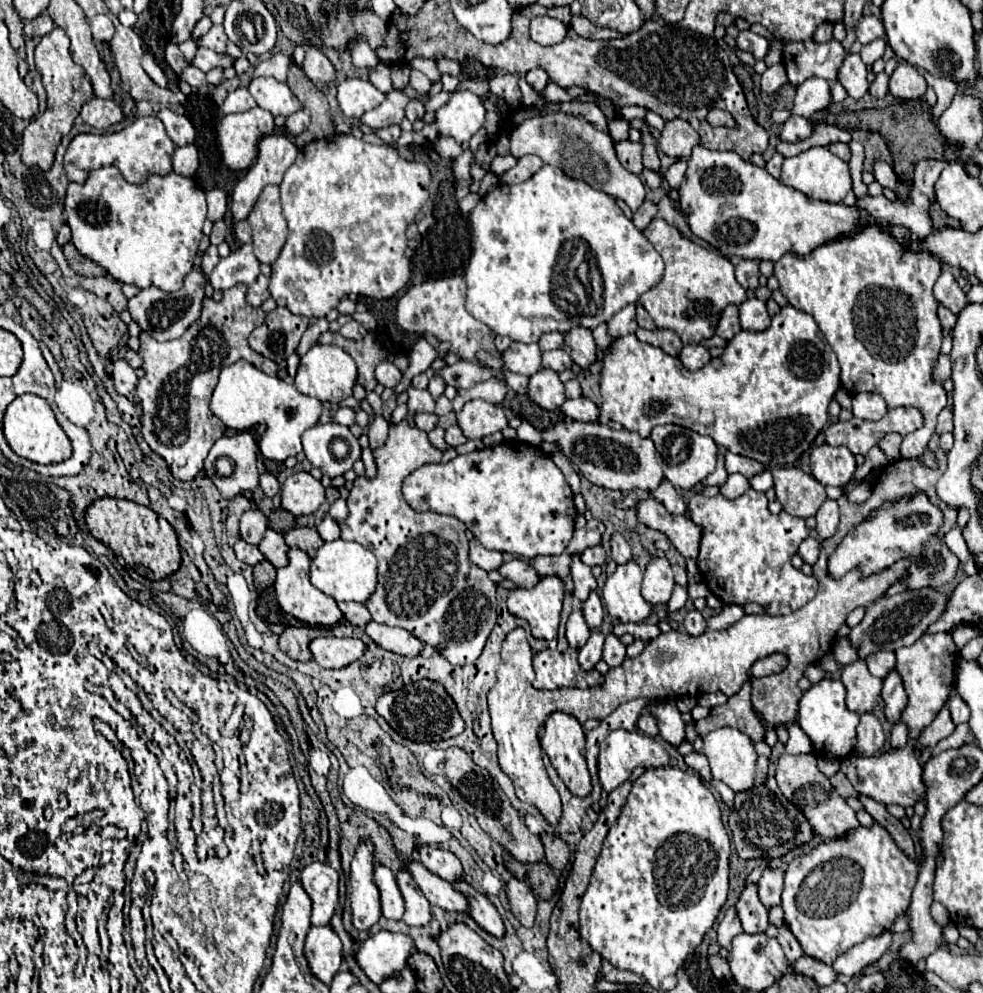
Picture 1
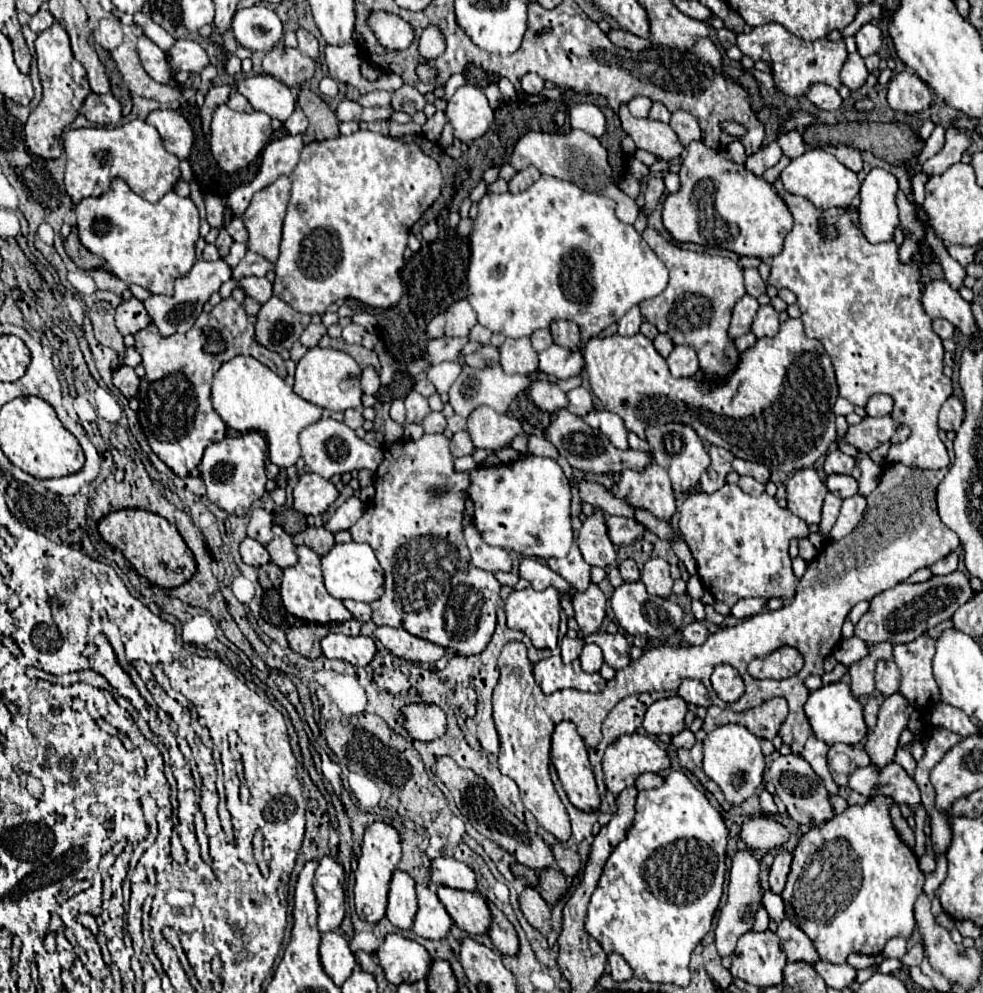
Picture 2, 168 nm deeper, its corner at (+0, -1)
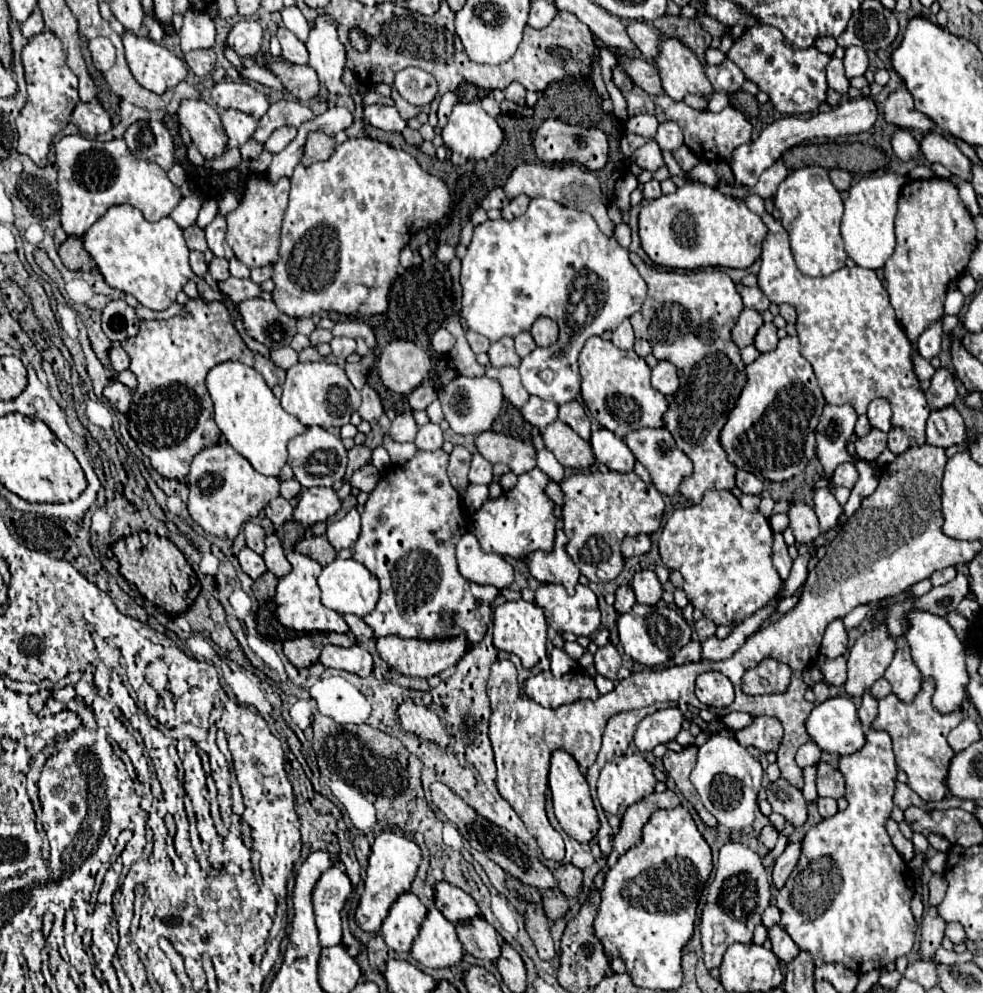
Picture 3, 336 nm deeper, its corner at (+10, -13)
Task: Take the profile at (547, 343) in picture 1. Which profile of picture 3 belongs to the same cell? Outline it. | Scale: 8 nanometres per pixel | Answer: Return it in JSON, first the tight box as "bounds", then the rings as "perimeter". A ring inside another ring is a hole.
{"bounds":[514,330,536,358],"perimeter":[[[528,330],[516,334],[516,336],[514,336],[514,344],[516,344],[516,354],[518,354],[520,358],[524,358],[526,354],[530,354],[530,352],[536,348],[536,344],[534,344],[534,340],[532,340],[532,336],[530,336]]]}

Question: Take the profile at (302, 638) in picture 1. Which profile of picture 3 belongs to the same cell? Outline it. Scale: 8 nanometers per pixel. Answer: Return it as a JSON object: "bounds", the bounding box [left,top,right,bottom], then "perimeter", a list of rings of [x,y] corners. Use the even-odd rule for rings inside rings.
{"bounds":[284,634,328,668],"perimeter":[[[306,634],[284,642],[284,654],[296,668],[308,668],[312,662],[314,664],[318,662],[320,650],[324,648],[326,642],[328,638],[324,634],[314,634],[314,642],[312,642],[312,636]]]}

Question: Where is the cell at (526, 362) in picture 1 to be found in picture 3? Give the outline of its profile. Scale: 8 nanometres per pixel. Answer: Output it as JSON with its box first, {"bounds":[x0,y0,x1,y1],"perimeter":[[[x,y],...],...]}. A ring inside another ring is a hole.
{"bounds":[488,336,520,366],"perimeter":[[[504,336],[490,344],[488,356],[492,366],[520,366],[520,356],[514,350],[514,340],[510,336]]]}

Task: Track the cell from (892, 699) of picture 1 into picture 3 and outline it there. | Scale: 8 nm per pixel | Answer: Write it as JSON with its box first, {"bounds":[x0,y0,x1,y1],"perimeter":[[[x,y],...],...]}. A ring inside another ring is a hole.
{"bounds":[776,730,918,974],"perimeter":[[[870,730],[866,744],[852,756],[838,758],[838,770],[846,780],[848,808],[832,818],[822,820],[802,840],[802,856],[792,870],[786,886],[776,898],[776,906],[782,910],[780,926],[792,936],[800,950],[814,954],[814,964],[840,962],[852,972],[866,974],[880,970],[896,958],[908,954],[914,946],[918,924],[910,912],[910,900],[914,896],[914,878],[908,864],[896,852],[890,836],[884,828],[894,808],[892,796],[896,788],[896,762],[892,752],[892,740],[886,732]]]}

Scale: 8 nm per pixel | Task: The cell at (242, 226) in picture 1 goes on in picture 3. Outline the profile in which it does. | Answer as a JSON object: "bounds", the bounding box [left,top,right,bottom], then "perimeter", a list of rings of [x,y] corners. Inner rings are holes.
{"bounds":[206,216,234,260],"perimeter":[[[216,216],[208,226],[206,226],[206,240],[208,248],[216,258],[226,258],[230,260],[234,256],[232,248],[226,242],[226,220],[222,216]]]}

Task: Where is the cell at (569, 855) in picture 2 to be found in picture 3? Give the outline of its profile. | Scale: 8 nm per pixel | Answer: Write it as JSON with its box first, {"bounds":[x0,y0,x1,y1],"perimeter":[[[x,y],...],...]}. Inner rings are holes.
{"bounds":[554,864,582,898],"perimeter":[[[558,864],[558,868],[554,868],[554,876],[558,880],[558,888],[568,898],[578,898],[582,888],[582,870],[572,864]]]}

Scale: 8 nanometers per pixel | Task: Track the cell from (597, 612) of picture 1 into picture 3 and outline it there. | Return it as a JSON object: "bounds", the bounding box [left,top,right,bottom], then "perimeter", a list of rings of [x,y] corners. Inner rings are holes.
{"bounds":[536,584,600,636],"perimeter":[[[542,584],[536,590],[536,604],[558,632],[592,636],[600,626],[598,598],[588,586],[578,584],[574,596],[570,596],[560,584]]]}

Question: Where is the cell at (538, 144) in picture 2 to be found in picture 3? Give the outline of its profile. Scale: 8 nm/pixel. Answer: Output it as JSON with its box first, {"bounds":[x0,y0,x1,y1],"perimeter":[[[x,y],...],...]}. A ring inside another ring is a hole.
{"bounds":[504,164,614,234],"perimeter":[[[522,164],[518,166],[512,176],[508,178],[506,186],[504,186],[504,192],[506,196],[512,200],[520,194],[526,194],[528,198],[548,198],[548,200],[556,200],[568,208],[574,208],[574,210],[582,210],[582,212],[588,212],[598,228],[604,232],[604,234],[614,234],[614,224],[612,220],[608,218],[608,210],[602,202],[602,192],[600,192],[600,182],[598,178],[594,176],[594,172],[588,172],[584,170],[582,166],[578,164],[564,164],[564,166],[552,166],[552,164]]]}

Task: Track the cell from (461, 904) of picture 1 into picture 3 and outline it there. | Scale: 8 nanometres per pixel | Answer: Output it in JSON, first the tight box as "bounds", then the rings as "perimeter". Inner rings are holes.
{"bounds":[456,916,502,962],"perimeter":[[[482,916],[474,918],[474,922],[458,922],[456,930],[460,942],[464,944],[464,950],[474,958],[490,962],[496,962],[500,958],[502,938]]]}

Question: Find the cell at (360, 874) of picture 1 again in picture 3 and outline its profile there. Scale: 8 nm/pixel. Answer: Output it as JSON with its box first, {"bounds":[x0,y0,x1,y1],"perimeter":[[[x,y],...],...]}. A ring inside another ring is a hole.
{"bounds":[356,832,422,932],"perimeter":[[[382,832],[376,838],[376,842],[372,846],[370,860],[368,860],[364,894],[362,894],[360,904],[356,908],[356,922],[362,930],[366,930],[366,932],[378,932],[380,930],[380,926],[382,926],[384,918],[388,916],[396,898],[400,894],[410,892],[410,886],[414,882],[414,876],[416,876],[416,870],[420,864],[422,864],[422,852],[412,840],[408,840],[400,834],[394,834],[394,832]]]}

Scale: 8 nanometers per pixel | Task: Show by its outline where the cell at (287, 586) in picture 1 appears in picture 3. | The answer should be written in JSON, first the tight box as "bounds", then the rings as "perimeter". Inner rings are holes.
{"bounds":[276,552,350,634],"perimeter":[[[288,552],[286,558],[292,564],[292,572],[282,576],[278,582],[278,588],[276,588],[278,620],[284,626],[294,628],[298,632],[326,632],[326,634],[328,632],[340,632],[340,634],[346,634],[350,628],[344,622],[344,618],[320,602],[320,588],[316,584],[316,578],[322,572],[322,566],[314,558],[304,556],[300,552]]]}

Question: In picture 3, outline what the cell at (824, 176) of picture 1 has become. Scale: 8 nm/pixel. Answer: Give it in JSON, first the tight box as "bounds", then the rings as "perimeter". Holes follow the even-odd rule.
{"bounds":[774,166,846,278],"perimeter":[[[804,166],[786,176],[778,186],[774,206],[782,216],[782,226],[790,236],[790,248],[798,270],[806,276],[820,278],[844,268],[846,250],[840,234],[840,218],[844,214],[844,204],[840,192],[828,178],[828,170],[820,166]]]}

